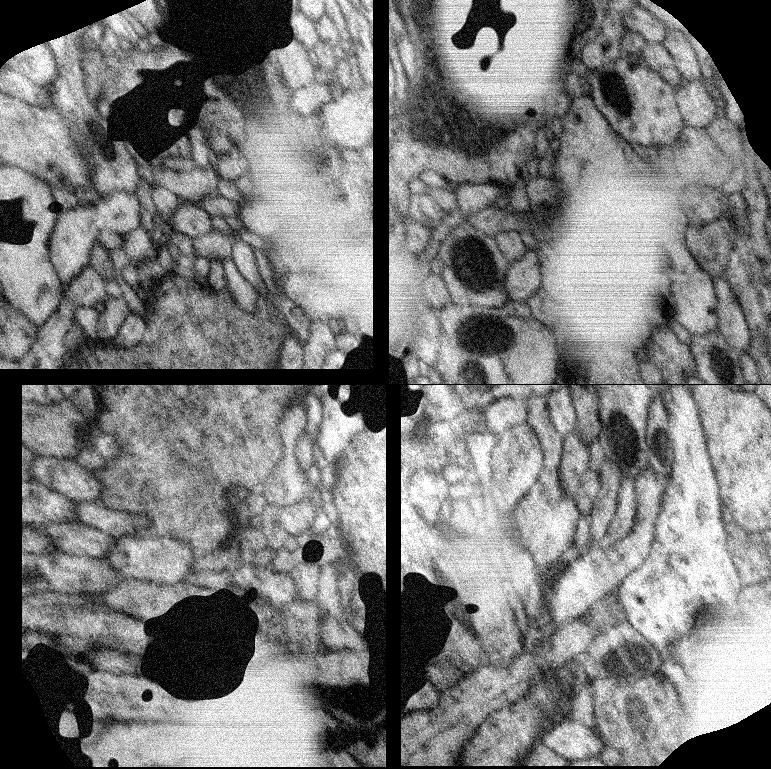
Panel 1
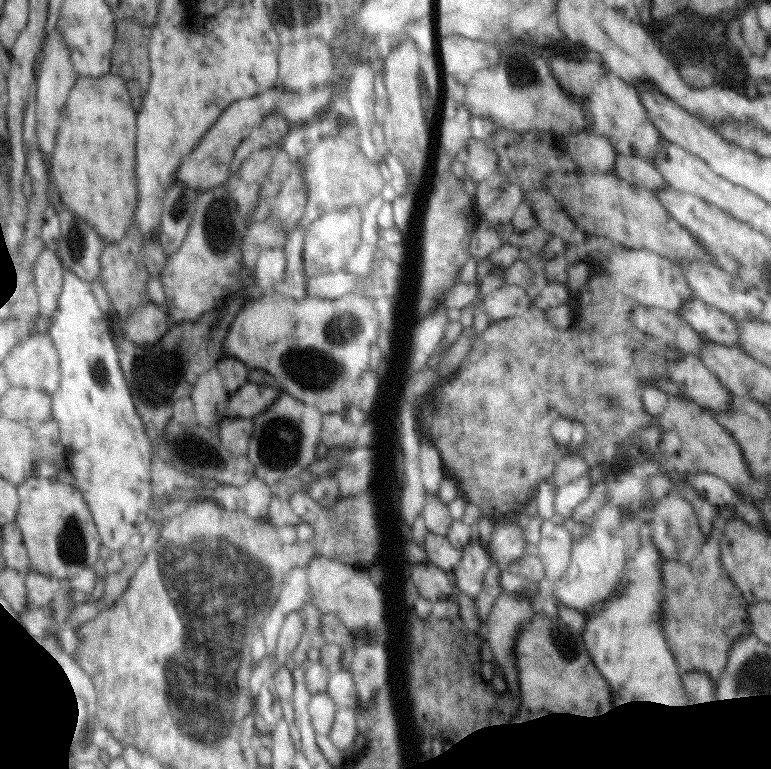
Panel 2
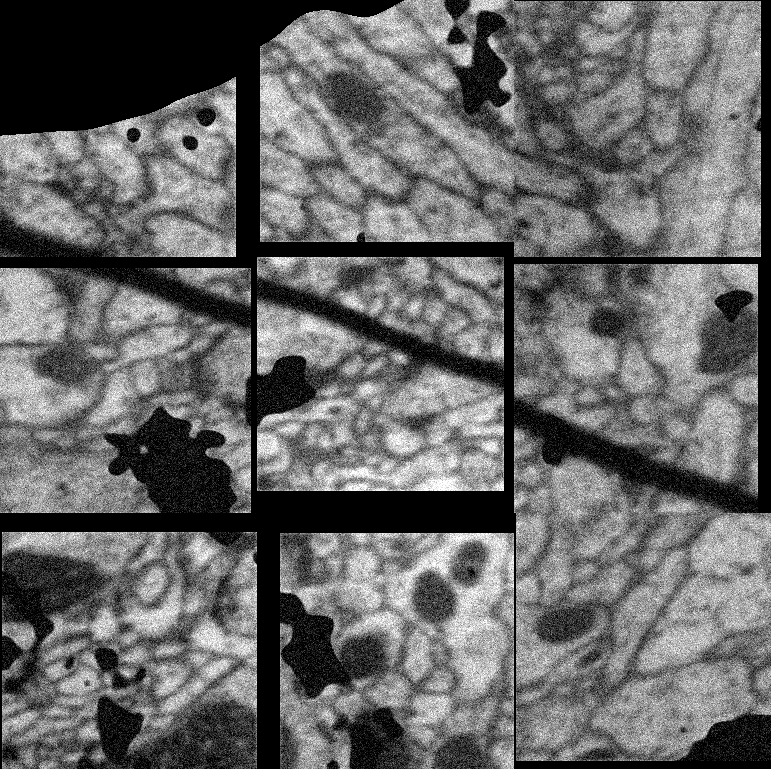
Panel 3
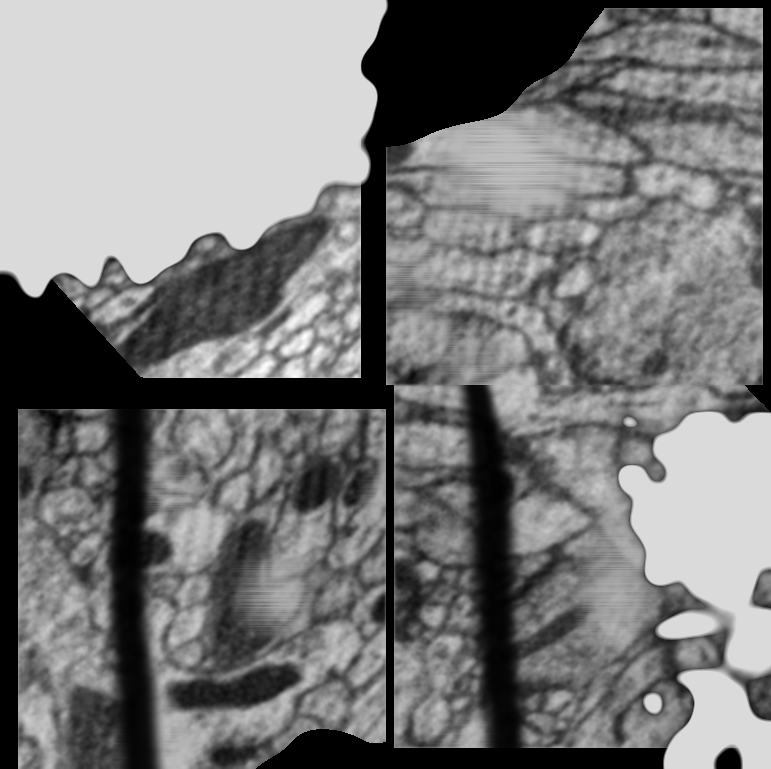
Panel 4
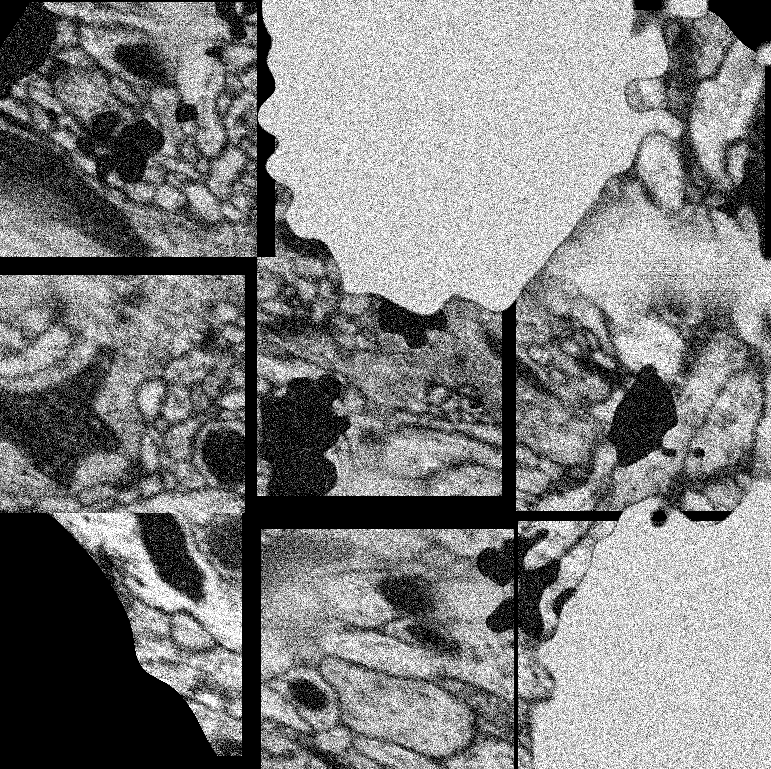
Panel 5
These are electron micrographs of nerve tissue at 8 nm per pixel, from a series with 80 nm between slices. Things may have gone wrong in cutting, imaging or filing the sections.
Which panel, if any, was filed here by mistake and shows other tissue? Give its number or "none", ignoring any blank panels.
none

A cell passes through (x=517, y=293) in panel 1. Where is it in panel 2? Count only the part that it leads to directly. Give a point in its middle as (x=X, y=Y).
(x=252, y=398)

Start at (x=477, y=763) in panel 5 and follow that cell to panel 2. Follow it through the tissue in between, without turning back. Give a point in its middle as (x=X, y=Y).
(x=86, y=24)

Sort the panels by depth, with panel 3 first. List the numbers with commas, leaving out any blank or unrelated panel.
3, 2, 1, 4, 5

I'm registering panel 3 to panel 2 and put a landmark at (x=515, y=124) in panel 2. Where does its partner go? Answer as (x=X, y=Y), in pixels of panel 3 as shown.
(x=551, y=333)

